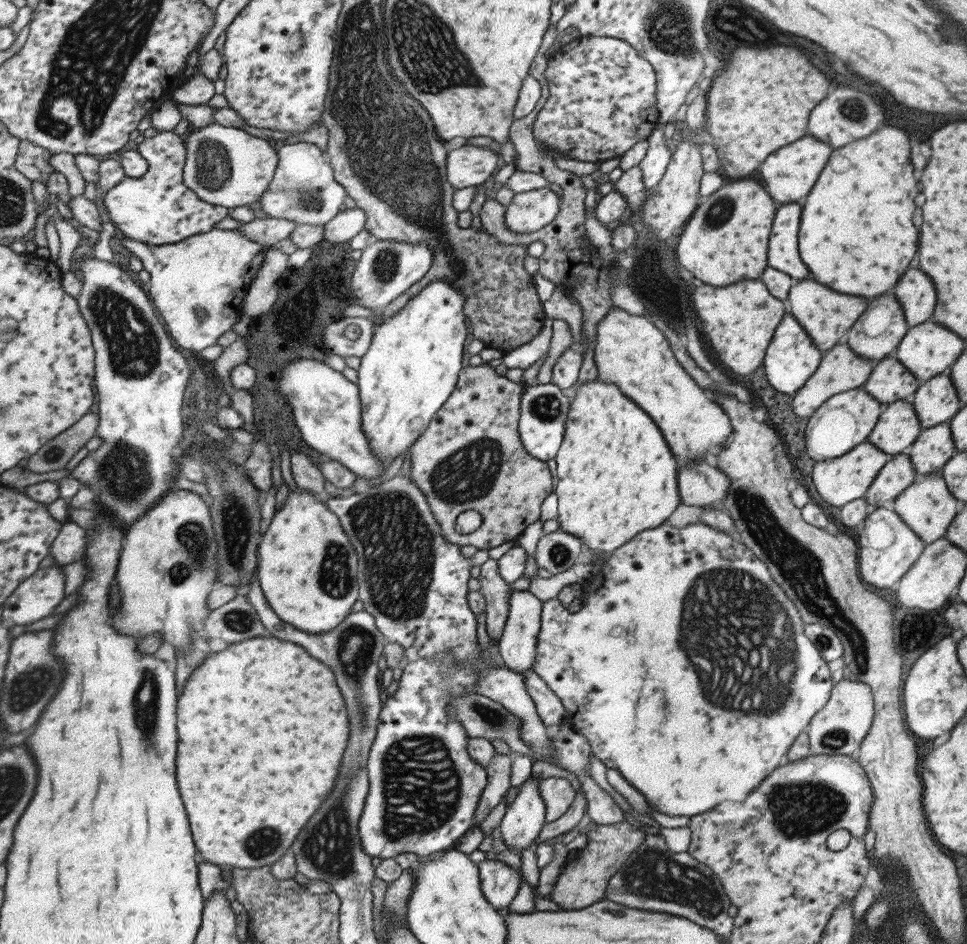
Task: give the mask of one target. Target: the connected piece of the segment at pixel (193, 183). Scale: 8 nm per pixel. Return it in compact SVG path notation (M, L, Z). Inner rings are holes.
M217 123L205 125L191 132L185 138L184 149L186 155L182 168L183 184L193 191L199 200L226 209L245 207L251 202L257 202L269 184L277 162L276 150L273 149L272 142L249 135L240 128L221 126Z

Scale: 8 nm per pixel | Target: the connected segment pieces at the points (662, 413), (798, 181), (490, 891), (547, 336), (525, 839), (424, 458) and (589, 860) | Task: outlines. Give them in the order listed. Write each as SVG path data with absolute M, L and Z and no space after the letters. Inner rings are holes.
M611 308L595 328L593 361L597 378L601 382L614 384L623 396L632 400L657 425L668 444L677 464L703 459L703 452L710 446L721 446L731 434L731 425L723 409L711 399L704 389L687 375L675 360L667 340L647 316L631 316L619 308Z
M809 135L795 140L793 144L779 148L773 154L769 154L763 160L763 164L759 165L759 176L761 176L761 182L763 182L767 194L774 201L777 200L777 204L803 200L815 184L822 168L827 164L831 151L832 148L828 144Z
M493 859L478 862L480 891L495 910L507 909L519 888L519 873Z
M546 318L541 329L533 339L525 344L520 344L517 348L502 351L500 357L501 363L503 363L507 369L521 368L525 371L548 350L551 338L552 322L551 319Z
M529 776L521 783L513 802L506 806L506 812L499 822L497 832L509 849L518 855L527 849L544 825L545 805L537 793L541 778Z
M482 363L479 366L465 366L465 368L461 368L456 385L451 391L451 394L447 397L447 400L445 400L441 405L441 408L433 415L433 418L429 421L425 431L409 447L409 452L411 452L409 479L415 483L417 488L425 495L433 518L439 523L442 535L451 544L456 544L458 547L471 544L471 546L475 546L477 549L487 550L517 538L525 527L528 527L532 522L539 520L539 505L552 491L551 488L553 488L553 486L551 486L551 474L547 469L547 463L529 456L521 444L519 433L517 433L519 403L523 390L523 386L520 383L513 382L504 376L497 375L495 370L485 363ZM464 510L475 510L475 512L479 512L479 514L481 514L481 526L469 534L457 534L453 523L455 522L457 515Z
M625 821L611 825L590 825L585 834L587 846L583 850L572 851L565 858L553 889L548 895L551 902L555 902L562 910L580 910L603 900L609 878L645 840L645 832L640 827L634 827Z

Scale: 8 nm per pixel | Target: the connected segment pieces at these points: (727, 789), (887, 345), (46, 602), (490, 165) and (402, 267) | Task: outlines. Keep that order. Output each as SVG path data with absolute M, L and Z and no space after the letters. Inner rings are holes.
M661 523L655 528L648 528L638 532L632 539L627 539L620 547L611 551L608 554L600 554L599 558L594 559L591 563L592 574L589 579L589 590L595 592L587 594L587 584L585 584L585 604L575 613L570 613L567 608L561 606L561 603L556 598L549 598L542 603L542 610L540 613L540 629L537 635L537 640L534 646L534 659L532 662L532 671L543 680L547 688L554 692L554 695L561 701L565 709L565 716L562 718L562 723L569 724L579 731L589 743L591 753L594 754L602 763L605 768L615 768L615 770L633 787L638 791L646 800L649 807L665 816L685 816L693 817L719 806L726 802L739 802L745 800L743 796L753 790L775 766L778 766L779 760L783 758L785 751L788 751L789 745L793 739L809 724L811 717L825 704L829 698L830 690L834 685L831 681L829 670L827 669L826 662L821 658L818 650L813 646L813 643L803 636L803 626L805 623L801 620L798 612L787 600L787 596L783 594L783 590L771 580L768 568L762 560L759 560L752 550L749 550L740 540L734 539L730 534L720 531L713 527L709 527L704 523L686 524L680 529L669 524Z
M879 296L877 300L871 300L861 314L861 320L853 324L853 328L847 331L842 341L861 359L881 361L893 353L899 341L905 336L907 325L903 319L901 305L895 302L891 296Z
M59 564L38 569L16 585L4 600L1 618L9 620L11 626L27 625L45 618L65 597L63 587L64 576Z
M461 146L446 153L446 179L454 189L476 187L492 176L497 156L489 149Z
M376 240L368 244L362 251L358 261L355 262L353 274L351 274L351 291L356 298L356 304L381 314L383 309L399 297L401 293L422 279L431 264L433 255L430 248L418 242L407 244L394 240Z

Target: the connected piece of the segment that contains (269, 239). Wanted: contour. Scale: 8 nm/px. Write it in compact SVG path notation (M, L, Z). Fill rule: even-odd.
M265 218L251 219L249 222L241 223L241 226L236 228L245 238L264 244L269 247L275 244L278 240L283 240L297 226L292 220L284 218Z

